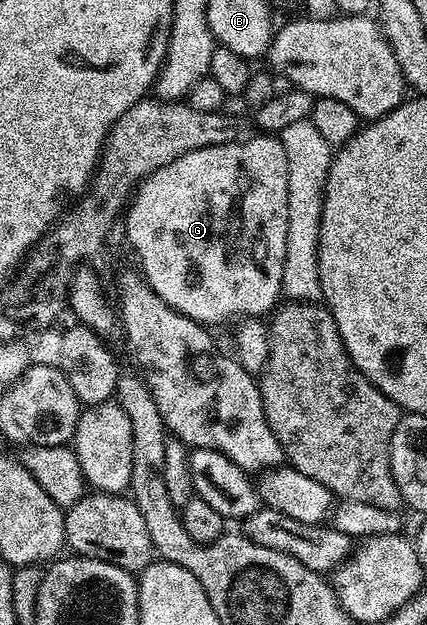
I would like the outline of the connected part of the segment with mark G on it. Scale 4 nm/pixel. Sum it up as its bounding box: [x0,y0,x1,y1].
[124,136,288,324]

